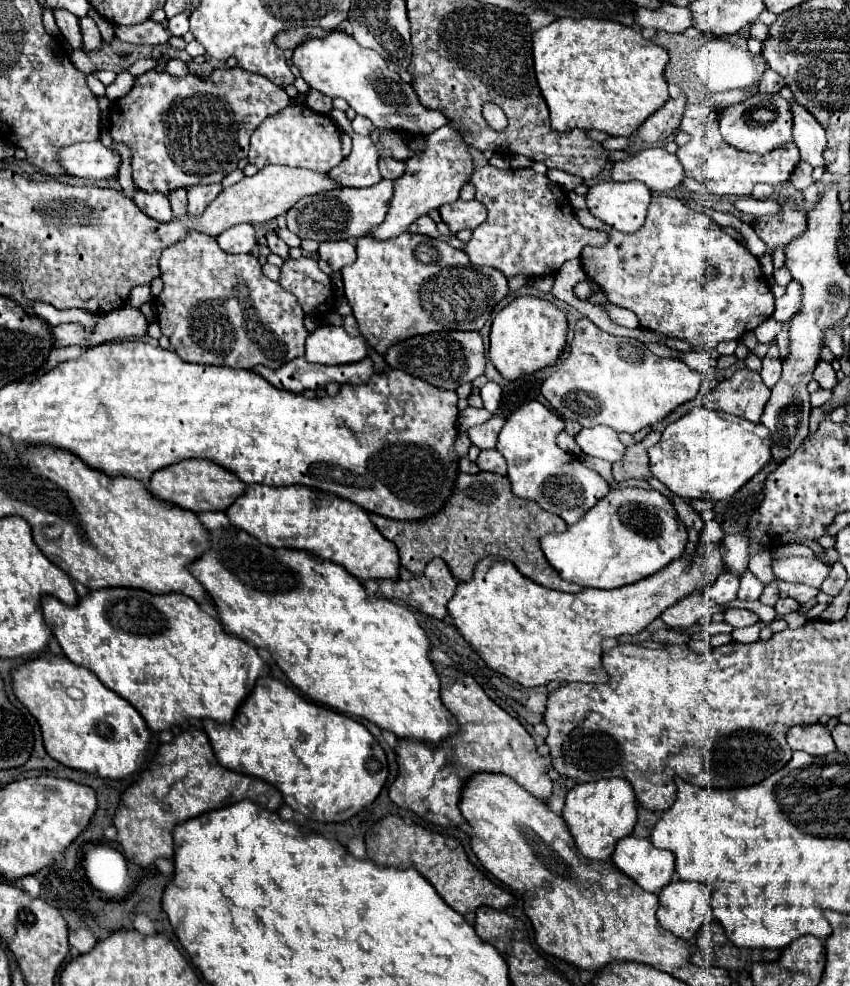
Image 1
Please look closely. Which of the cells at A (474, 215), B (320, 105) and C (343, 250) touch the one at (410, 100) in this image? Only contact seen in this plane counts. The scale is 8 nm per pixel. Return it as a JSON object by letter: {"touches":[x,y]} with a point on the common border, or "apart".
{"A":"apart","B":{"touches":[321,93]},"C":"apart"}

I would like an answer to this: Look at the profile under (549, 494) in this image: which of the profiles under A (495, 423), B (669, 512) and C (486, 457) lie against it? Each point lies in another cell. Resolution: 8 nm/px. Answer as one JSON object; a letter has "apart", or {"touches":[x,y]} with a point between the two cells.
{"A":{"touches":[499,431]},"B":{"touches":[590,509]},"C":{"touches":[504,459]}}

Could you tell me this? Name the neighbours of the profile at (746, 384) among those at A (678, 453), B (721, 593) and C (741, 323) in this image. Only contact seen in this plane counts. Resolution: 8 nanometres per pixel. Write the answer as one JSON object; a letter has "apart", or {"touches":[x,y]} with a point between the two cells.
{"A":{"touches":[731,414]},"B":"apart","C":"apart"}

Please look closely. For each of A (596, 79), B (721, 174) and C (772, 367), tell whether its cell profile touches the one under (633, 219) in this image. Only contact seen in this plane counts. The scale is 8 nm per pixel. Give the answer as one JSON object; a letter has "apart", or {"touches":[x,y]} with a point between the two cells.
{"A":"apart","B":"apart","C":"apart"}

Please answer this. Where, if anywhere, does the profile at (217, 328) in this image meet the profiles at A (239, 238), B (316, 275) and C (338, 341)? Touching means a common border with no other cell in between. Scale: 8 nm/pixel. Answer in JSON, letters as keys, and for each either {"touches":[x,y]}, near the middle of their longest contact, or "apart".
{"A":{"touches":[227,251]},"B":{"touches":[293,296]},"C":{"touches":[304,344]}}

